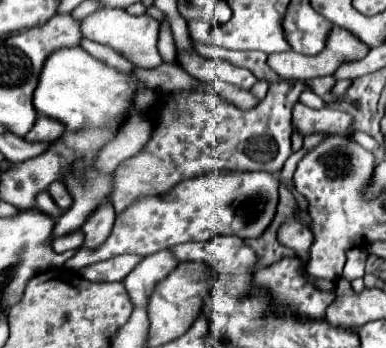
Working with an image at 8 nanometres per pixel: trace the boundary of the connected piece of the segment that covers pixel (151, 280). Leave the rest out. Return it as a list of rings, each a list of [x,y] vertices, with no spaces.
[[[169,250],[155,252],[153,256],[143,258],[133,272],[123,280],[129,298],[135,306],[147,306],[147,300],[155,288],[155,284],[165,278],[173,268],[177,266],[177,260]]]

